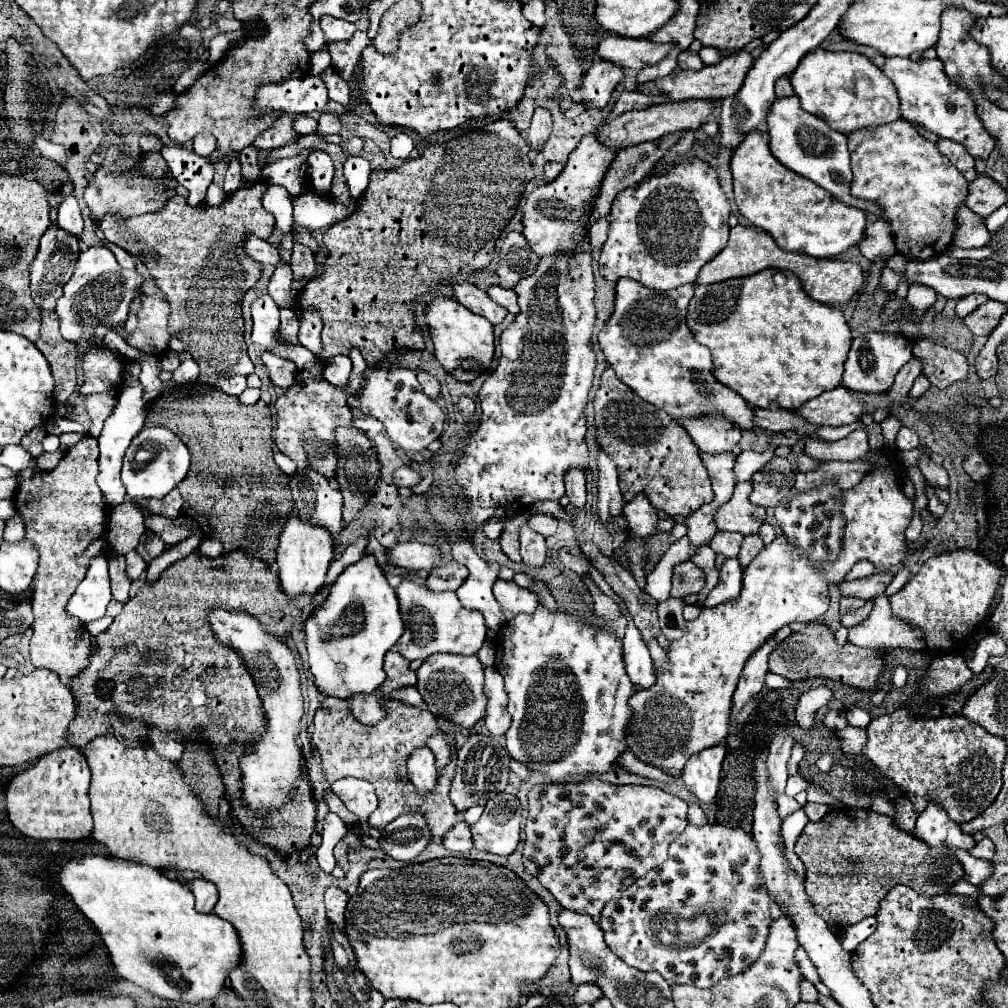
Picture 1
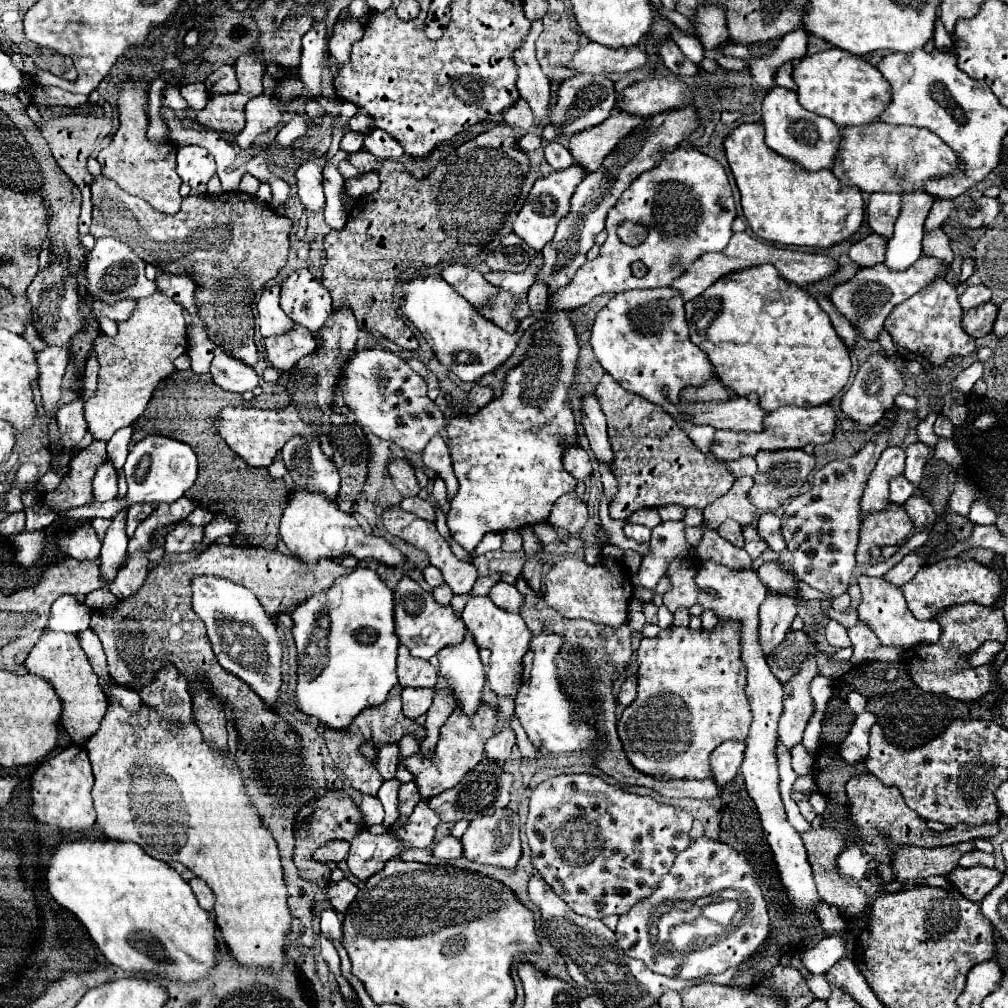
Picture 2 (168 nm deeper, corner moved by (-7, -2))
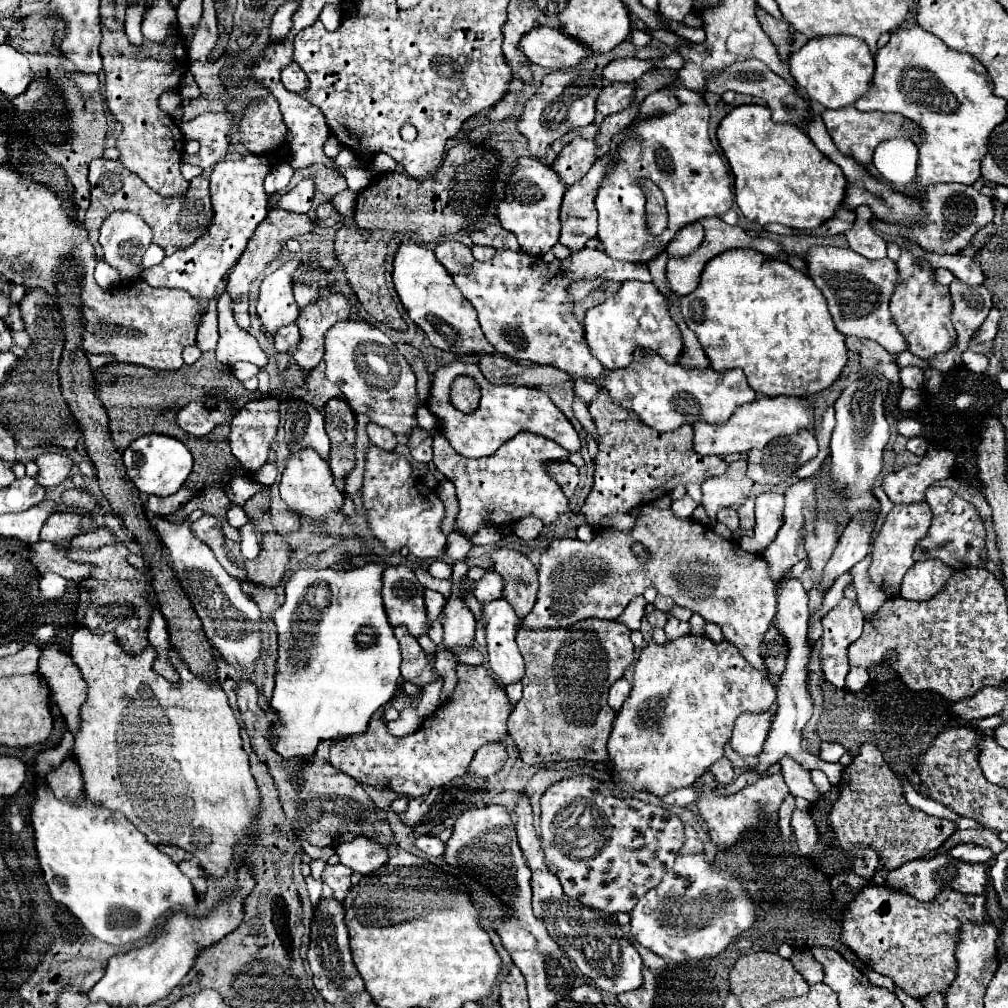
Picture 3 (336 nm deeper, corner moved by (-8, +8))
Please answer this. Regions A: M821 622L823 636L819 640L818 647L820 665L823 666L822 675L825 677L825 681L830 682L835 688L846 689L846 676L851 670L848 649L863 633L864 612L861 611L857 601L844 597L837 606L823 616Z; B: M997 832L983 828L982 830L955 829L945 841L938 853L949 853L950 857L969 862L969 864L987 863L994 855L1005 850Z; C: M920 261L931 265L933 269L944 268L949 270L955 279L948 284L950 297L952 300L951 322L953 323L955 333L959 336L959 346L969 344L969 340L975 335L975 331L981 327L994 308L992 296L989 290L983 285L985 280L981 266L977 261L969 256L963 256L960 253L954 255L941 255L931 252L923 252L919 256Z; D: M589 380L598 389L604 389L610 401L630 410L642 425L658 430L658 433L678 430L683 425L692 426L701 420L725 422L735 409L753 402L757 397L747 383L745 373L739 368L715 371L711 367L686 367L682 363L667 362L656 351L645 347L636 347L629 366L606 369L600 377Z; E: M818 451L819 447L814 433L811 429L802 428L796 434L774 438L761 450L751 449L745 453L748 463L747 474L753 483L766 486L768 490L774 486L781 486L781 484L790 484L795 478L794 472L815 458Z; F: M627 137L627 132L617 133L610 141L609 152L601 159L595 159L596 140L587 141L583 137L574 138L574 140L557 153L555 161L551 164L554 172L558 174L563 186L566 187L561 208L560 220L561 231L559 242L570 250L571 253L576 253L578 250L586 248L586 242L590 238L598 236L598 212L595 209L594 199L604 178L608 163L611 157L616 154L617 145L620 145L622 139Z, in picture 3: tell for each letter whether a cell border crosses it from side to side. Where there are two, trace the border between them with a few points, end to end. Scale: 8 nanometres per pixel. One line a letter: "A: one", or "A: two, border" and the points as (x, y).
A: one
B: two, border (948, 852), (957, 843), (969, 842), (983, 845), (994, 854)
C: two, border (955, 279), (957, 278), (970, 285), (982, 285)
D: one
E: one
F: two, border (596, 160), (578, 181), (566, 188)

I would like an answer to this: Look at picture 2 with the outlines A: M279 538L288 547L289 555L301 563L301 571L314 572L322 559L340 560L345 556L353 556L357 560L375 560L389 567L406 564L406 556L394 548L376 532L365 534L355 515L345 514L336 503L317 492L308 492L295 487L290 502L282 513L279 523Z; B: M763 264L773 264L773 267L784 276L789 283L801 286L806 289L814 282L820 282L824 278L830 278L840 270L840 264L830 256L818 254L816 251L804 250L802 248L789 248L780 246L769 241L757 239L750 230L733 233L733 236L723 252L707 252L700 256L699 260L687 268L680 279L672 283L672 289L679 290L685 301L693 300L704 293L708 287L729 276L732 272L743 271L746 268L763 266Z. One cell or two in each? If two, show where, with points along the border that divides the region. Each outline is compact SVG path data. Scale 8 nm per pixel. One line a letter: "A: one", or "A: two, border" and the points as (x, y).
A: one
B: one

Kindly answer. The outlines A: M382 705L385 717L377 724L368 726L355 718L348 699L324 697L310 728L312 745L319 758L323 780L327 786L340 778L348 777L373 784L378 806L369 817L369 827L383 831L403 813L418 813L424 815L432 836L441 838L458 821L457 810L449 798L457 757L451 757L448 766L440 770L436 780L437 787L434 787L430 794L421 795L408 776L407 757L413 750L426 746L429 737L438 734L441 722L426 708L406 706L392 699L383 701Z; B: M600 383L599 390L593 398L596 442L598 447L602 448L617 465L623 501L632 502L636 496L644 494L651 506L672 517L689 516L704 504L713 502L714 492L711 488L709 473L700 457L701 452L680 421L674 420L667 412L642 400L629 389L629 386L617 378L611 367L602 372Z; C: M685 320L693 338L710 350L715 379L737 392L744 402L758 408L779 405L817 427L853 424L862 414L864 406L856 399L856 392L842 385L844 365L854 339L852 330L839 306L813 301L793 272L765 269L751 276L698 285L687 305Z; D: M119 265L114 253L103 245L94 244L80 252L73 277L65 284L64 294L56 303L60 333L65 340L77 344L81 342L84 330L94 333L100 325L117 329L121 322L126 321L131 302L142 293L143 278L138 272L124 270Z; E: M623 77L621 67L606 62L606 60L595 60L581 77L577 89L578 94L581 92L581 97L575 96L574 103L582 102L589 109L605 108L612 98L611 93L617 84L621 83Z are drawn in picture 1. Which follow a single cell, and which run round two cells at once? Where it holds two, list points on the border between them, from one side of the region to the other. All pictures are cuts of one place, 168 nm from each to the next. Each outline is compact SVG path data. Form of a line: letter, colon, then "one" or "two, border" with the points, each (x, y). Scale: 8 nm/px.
A: one
B: one
C: two, border (841, 385), (839, 384), (812, 397), (794, 411)
D: one
E: one

